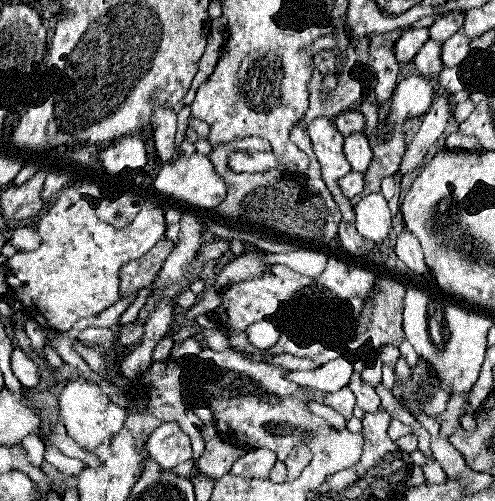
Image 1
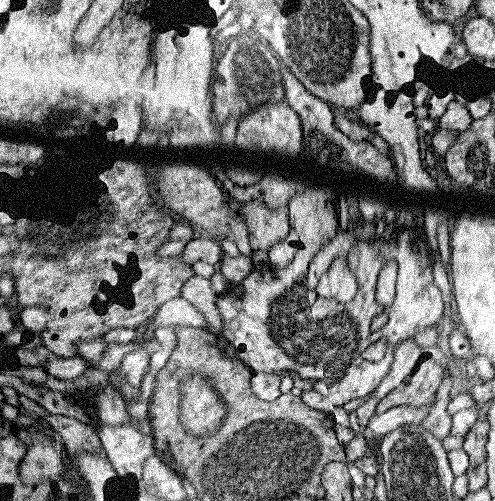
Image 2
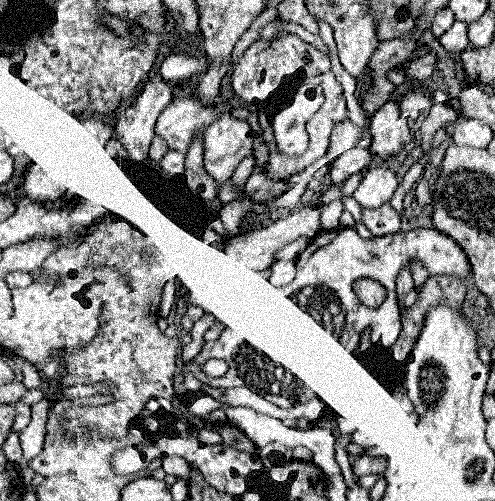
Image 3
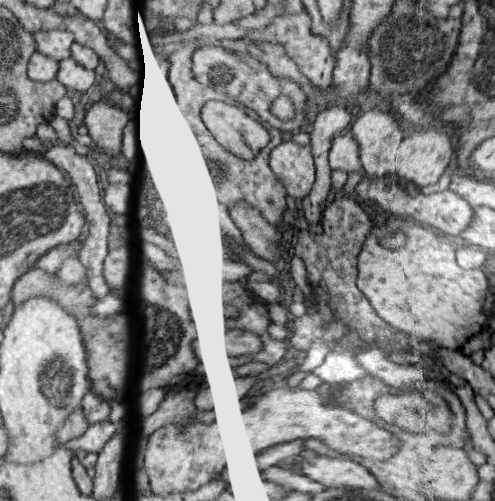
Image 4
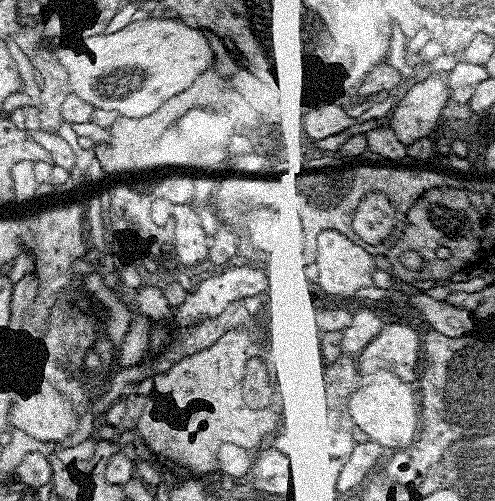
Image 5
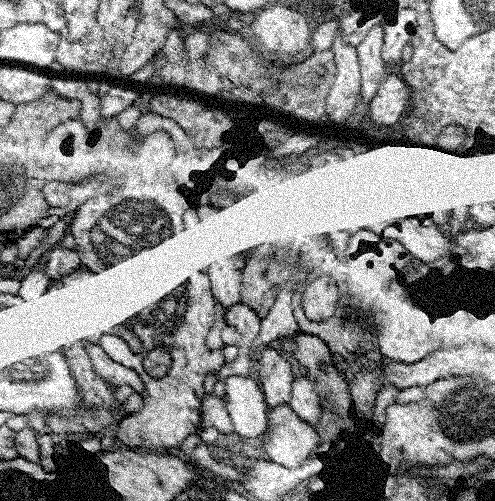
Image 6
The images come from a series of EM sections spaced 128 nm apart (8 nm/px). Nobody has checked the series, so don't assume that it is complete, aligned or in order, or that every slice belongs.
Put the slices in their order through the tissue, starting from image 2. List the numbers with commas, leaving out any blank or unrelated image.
2, 6, 3, 4, 5, 1

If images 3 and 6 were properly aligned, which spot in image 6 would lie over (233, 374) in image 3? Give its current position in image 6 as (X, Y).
(139, 190)

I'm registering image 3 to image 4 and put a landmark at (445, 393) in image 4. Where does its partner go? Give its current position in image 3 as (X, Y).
(56, 409)

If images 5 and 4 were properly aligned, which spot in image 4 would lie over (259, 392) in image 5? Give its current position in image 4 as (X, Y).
(399, 231)

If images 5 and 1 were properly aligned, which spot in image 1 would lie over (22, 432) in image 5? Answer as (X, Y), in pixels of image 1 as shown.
(78, 463)

